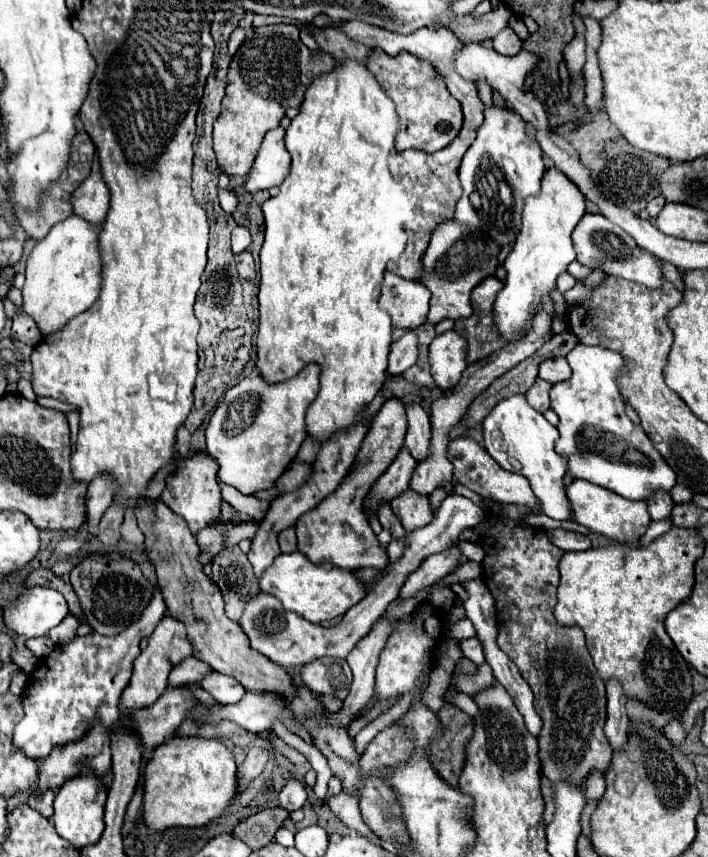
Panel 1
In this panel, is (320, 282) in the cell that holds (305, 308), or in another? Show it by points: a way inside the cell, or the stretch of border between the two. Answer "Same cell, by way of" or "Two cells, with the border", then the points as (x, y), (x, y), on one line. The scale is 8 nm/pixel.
Same cell, by way of (316, 295)

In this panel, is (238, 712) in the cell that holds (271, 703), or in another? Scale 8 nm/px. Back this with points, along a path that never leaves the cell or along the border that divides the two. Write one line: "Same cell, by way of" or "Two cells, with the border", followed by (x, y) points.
Same cell, by way of (255, 709)

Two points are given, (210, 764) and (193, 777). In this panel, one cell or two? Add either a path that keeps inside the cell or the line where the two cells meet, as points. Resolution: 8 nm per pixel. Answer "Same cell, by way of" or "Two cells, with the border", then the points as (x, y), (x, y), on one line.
Same cell, by way of (194, 757)

